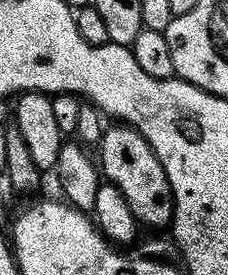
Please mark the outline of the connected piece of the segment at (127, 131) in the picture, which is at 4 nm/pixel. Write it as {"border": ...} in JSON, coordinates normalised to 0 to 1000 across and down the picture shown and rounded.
{"border":[[[535,444],[491,447],[456,462],[425,549],[425,596],[465,665],[513,676],[531,705],[548,705],[548,735],[566,735],[566,764],[583,764],[614,818],[645,825],[649,815],[662,836],[715,836],[728,815],[737,825],[763,804],[768,709],[750,702],[741,647],[689,560],[610,476]]]}

